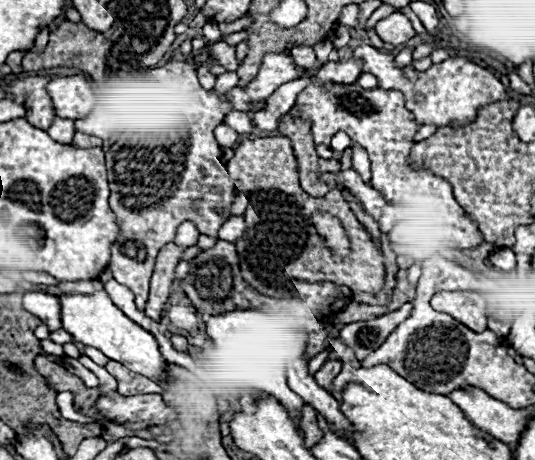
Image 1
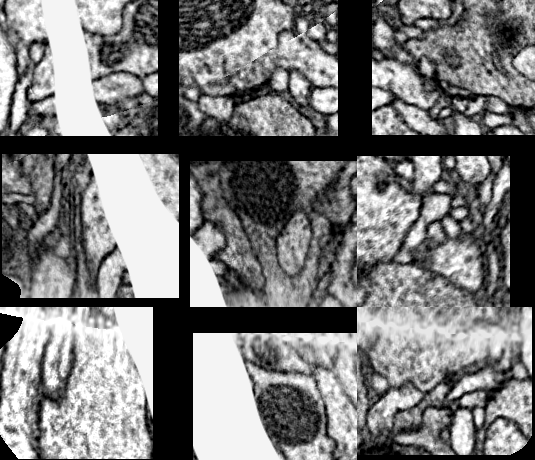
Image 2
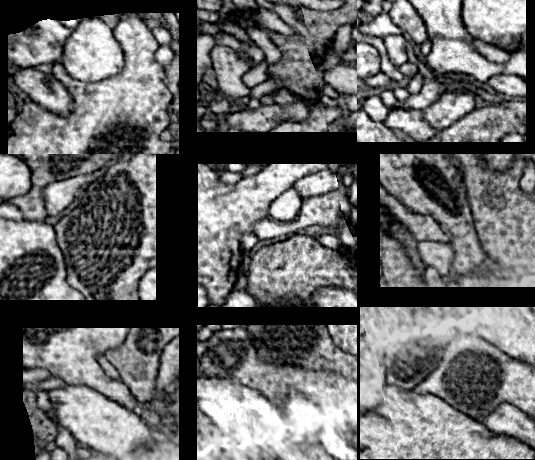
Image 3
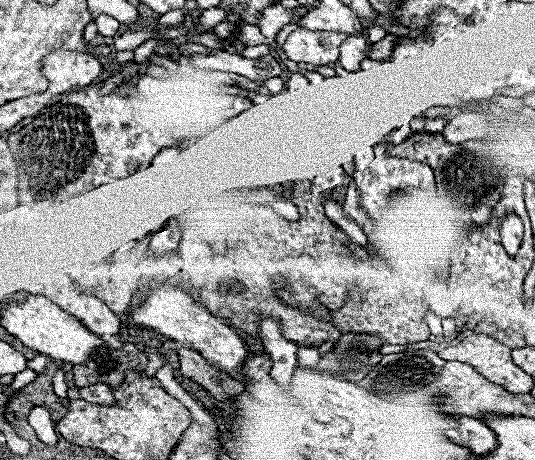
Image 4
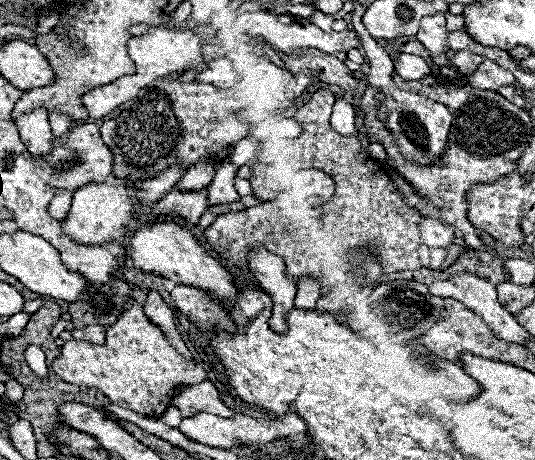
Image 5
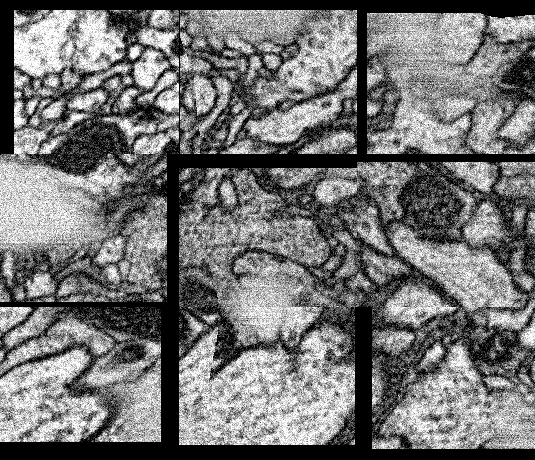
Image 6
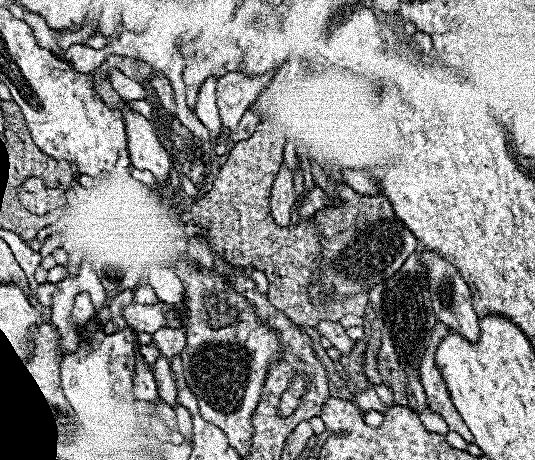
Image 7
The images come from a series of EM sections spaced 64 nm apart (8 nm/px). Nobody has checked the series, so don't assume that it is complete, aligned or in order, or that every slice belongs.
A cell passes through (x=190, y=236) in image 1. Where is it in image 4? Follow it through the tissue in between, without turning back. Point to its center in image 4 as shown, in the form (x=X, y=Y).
(x=167, y=239)

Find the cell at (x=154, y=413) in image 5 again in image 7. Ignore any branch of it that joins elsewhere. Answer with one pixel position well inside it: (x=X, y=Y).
(x=486, y=28)

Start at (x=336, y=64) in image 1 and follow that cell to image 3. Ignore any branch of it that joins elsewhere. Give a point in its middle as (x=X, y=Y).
(x=318, y=183)

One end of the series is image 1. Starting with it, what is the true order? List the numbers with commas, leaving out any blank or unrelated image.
1, 2, 3, 4, 5, 6, 7

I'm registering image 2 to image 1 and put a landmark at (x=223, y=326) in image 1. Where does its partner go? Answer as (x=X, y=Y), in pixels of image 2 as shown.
(x=152, y=162)

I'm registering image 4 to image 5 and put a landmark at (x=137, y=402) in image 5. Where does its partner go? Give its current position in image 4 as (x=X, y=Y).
(x=142, y=456)

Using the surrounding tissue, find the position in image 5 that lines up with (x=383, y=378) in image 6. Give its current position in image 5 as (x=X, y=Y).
(x=204, y=329)

